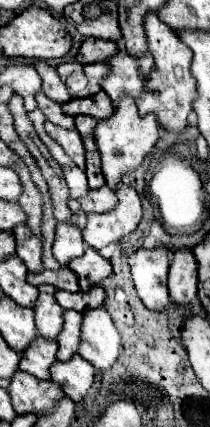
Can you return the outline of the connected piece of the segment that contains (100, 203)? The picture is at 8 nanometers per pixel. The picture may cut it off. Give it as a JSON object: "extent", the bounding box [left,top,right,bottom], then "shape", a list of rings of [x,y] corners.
{"extent":[70,186,118,214],"shape":[[[104,186],[104,188],[98,188],[98,190],[90,190],[88,196],[84,200],[70,200],[70,210],[76,214],[76,212],[110,212],[114,206],[116,206],[118,198],[116,194]]]}

